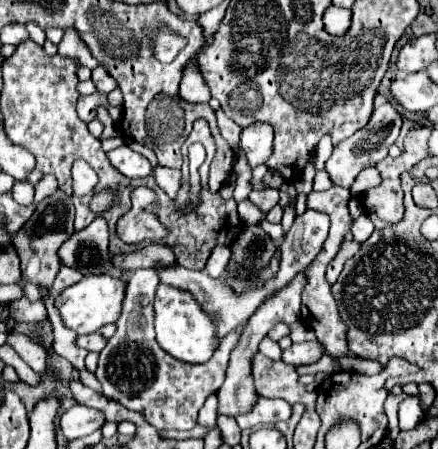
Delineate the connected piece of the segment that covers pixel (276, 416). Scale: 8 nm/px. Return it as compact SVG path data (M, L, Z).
M261 399L249 411L237 417L241 429L251 429L257 425L273 425L279 421L287 421L291 417L291 405L281 399Z

